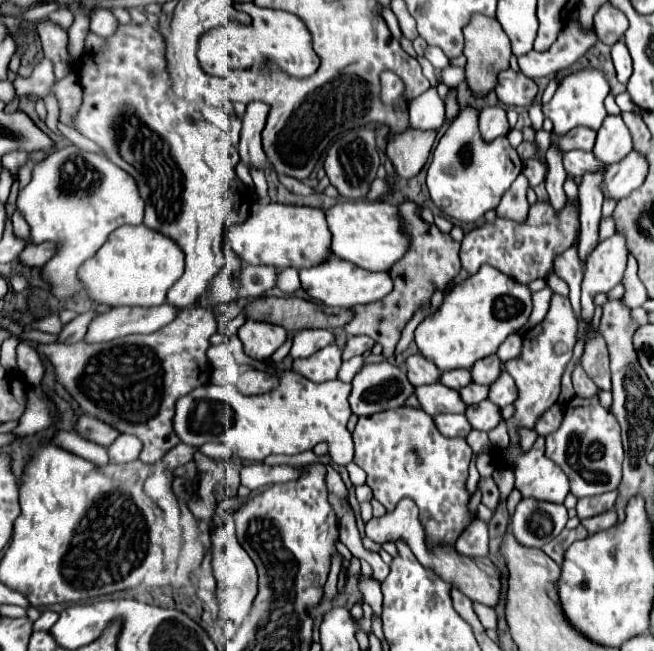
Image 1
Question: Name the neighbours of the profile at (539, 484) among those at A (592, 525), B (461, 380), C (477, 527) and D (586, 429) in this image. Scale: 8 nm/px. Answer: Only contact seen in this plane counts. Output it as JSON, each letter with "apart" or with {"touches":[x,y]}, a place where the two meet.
{"A":"apart","B":"apart","C":"apart","D":{"touches":[556,463]}}

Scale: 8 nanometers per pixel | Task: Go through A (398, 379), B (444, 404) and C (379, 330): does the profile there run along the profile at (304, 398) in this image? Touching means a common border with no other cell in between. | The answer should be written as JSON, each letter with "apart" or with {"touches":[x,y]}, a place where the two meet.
{"A":{"touches":[348,399]},"B":"apart","C":"apart"}

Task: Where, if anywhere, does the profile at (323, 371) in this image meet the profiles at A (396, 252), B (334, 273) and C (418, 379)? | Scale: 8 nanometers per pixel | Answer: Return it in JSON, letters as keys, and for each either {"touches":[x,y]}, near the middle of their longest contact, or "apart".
{"A":"apart","B":"apart","C":"apart"}

